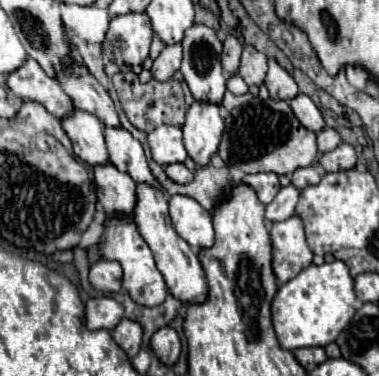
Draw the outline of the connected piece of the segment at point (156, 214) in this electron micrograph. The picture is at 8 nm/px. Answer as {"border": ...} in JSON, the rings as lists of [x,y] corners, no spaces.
{"border":[[[136,183],[136,205],[134,205],[134,221],[138,223],[138,229],[142,231],[142,237],[146,239],[148,247],[154,251],[158,269],[162,271],[168,291],[180,299],[182,303],[194,303],[194,299],[202,299],[206,295],[206,277],[202,275],[202,265],[198,263],[198,253],[174,231],[168,215],[168,197],[162,189],[148,185],[148,183]]]}

